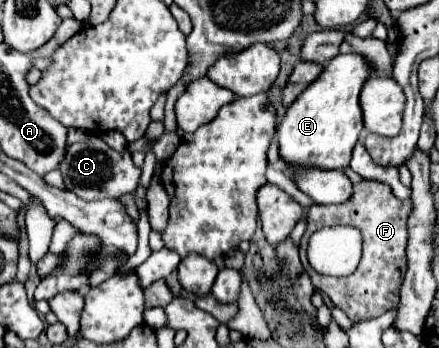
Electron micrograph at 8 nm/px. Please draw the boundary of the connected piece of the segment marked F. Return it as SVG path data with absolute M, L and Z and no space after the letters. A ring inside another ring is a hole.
M360 181L354 185L354 195L350 197L350 203L342 205L312 205L306 211L308 217L308 229L300 241L300 259L306 267L308 275L312 277L312 283L318 291L330 297L334 305L338 305L352 321L366 319L366 317L379 317L385 312L394 309L399 303L399 289L403 282L404 271L408 269L406 259L406 247L408 247L408 217L412 213L412 201L400 201L392 195L390 187L384 183L374 181ZM332 225L352 225L362 231L364 237L364 253L362 261L350 277L328 277L316 273L308 259L306 259L306 245L312 233L316 233L322 227Z

